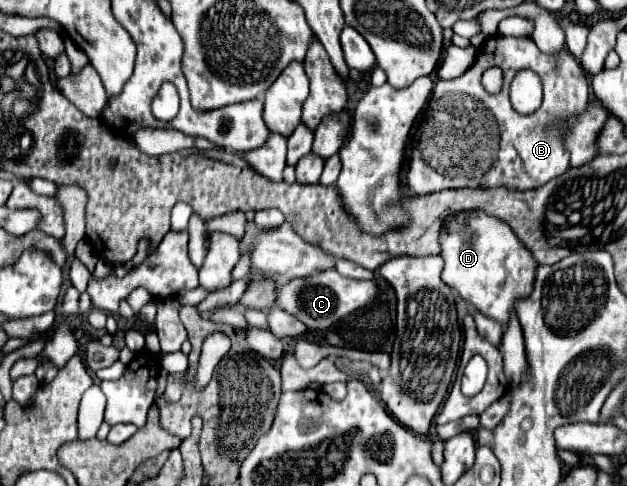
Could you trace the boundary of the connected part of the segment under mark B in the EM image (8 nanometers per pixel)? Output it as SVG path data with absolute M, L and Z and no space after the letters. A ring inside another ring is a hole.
M496 35L496 37L490 37L490 39L486 41L486 45L480 49L474 65L472 65L464 75L460 75L460 77L456 77L456 79L452 79L452 81L438 81L436 87L434 87L434 91L432 91L428 109L424 111L424 115L422 115L422 119L420 119L422 123L418 123L418 129L416 129L416 135L414 135L414 141L412 141L414 151L416 151L418 155L410 155L410 163L408 163L408 171L406 171L406 187L408 187L408 191L410 191L410 193L416 193L416 195L426 195L426 193L438 193L438 191L442 191L442 189L464 189L464 187L472 187L472 189L474 189L474 187L502 187L502 185L508 187L508 189L526 191L526 189L542 187L544 183L548 183L548 181L554 179L556 175L564 173L564 171L570 167L570 165L568 165L570 153L568 153L566 147L564 147L564 133L570 129L568 121L570 121L572 117L578 117L578 115L586 109L586 105L588 105L588 101L590 101L590 89L588 89L588 79L586 79L580 63L578 63L576 59L572 59L572 55L568 55L568 51L562 51L558 59L560 59L560 65L556 67L556 63L554 63L556 57L544 55L544 53L536 47L536 43L532 43L532 39L528 39L528 37L502 37L502 35ZM488 67L500 67L502 73L504 73L502 91L496 93L496 95L486 93L486 89L482 87L482 73L484 73ZM520 69L532 69L532 71L536 71L536 73L542 77L542 83L544 83L544 101L542 101L542 107L540 107L536 113L532 113L532 115L520 115L520 113L516 113L516 111L512 109L512 105L510 105L510 99L508 99L510 81L512 81L512 77L516 75L516 71L520 71ZM556 121L562 121L562 129L560 129L560 127L552 127ZM496 125L498 125L498 131L500 131L498 149L496 149Z

